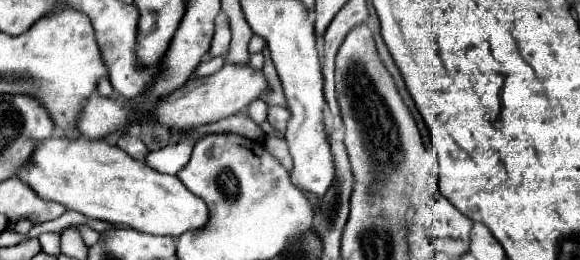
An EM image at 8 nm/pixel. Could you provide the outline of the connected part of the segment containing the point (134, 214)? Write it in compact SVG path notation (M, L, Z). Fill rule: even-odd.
M51 137L41 141L29 165L19 169L17 175L43 199L57 201L91 219L133 227L143 233L179 237L185 231L203 229L209 221L205 201L193 195L175 175L151 169L105 139L67 141L65 137Z

